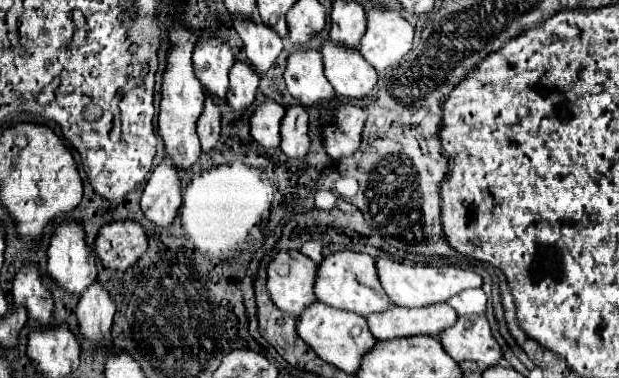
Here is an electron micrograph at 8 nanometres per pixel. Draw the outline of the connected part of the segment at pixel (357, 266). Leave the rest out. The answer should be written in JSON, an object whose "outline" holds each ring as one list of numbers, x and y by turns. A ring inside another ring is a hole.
{"outline":[[338,251,338,253,328,255,320,263,314,293,316,293,318,301,322,301,330,307,338,307,342,311,352,311,362,317,390,309,390,299,382,291,382,285,380,285,378,273,376,273,376,259,372,259,370,255,364,255,364,253]]}

